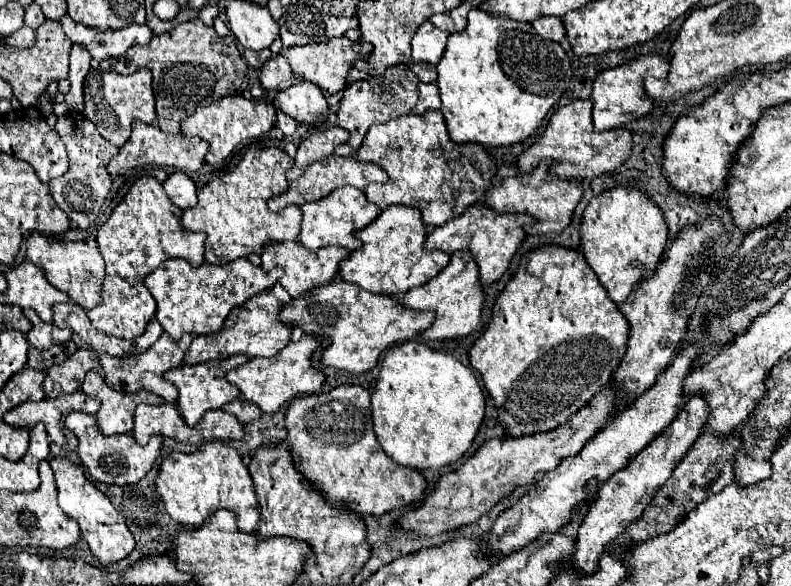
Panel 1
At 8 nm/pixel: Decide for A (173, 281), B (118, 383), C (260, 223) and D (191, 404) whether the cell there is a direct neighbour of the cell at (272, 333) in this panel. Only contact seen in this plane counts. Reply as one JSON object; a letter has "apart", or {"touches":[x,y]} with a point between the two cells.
{"A":{"touches":[230,311]},"B":{"touches":[187,350]},"C":"apart","D":{"touches":[201,363]}}

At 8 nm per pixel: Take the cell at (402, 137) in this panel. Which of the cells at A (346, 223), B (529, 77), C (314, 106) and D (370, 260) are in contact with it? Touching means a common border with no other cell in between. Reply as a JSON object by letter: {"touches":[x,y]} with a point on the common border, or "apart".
{"A":{"touches":[373,203]},"B":{"touches":[452,139]},"C":"apart","D":{"touches":[410,206]}}

